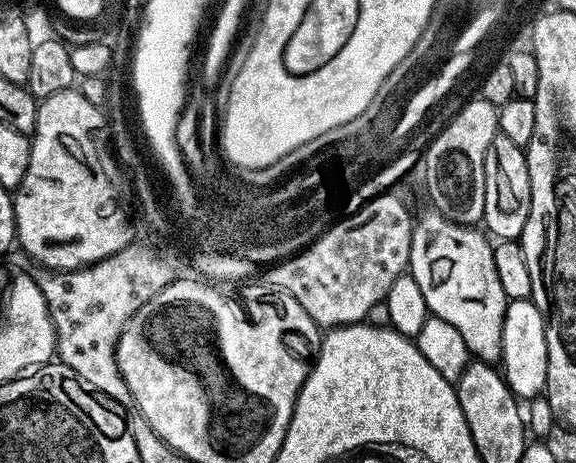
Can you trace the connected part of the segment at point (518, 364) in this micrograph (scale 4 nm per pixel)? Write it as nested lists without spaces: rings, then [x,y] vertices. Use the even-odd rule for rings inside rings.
[[[513,298],[508,303],[502,324],[502,352],[499,365],[504,381],[520,400],[539,398],[548,384],[548,353],[544,317],[531,298]]]

